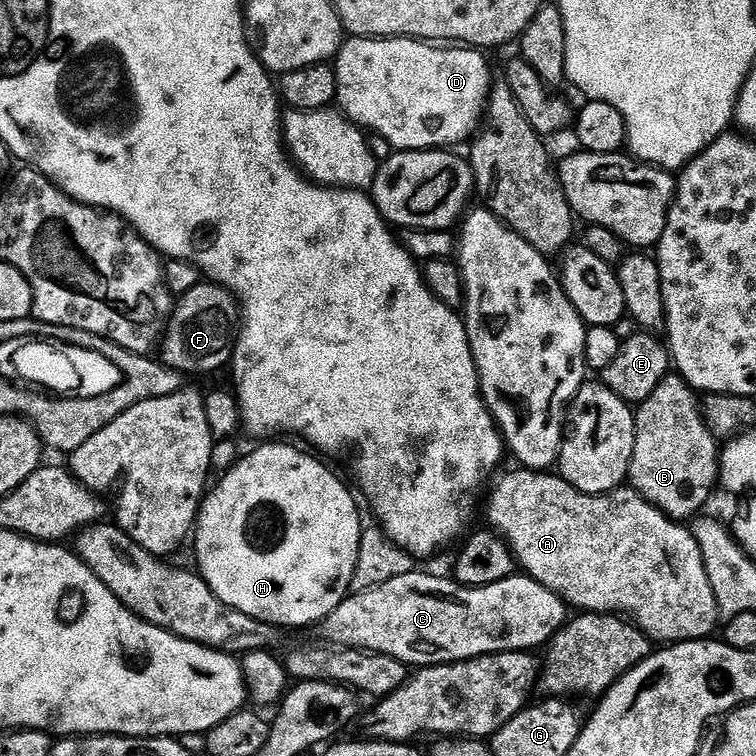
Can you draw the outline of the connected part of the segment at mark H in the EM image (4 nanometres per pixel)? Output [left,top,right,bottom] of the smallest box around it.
[194,442,360,628]

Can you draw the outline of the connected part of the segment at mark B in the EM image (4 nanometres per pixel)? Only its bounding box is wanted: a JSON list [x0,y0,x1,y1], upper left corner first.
[628,374,718,522]

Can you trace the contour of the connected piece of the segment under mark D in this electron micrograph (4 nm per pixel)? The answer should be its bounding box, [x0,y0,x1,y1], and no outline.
[334,36,493,150]

